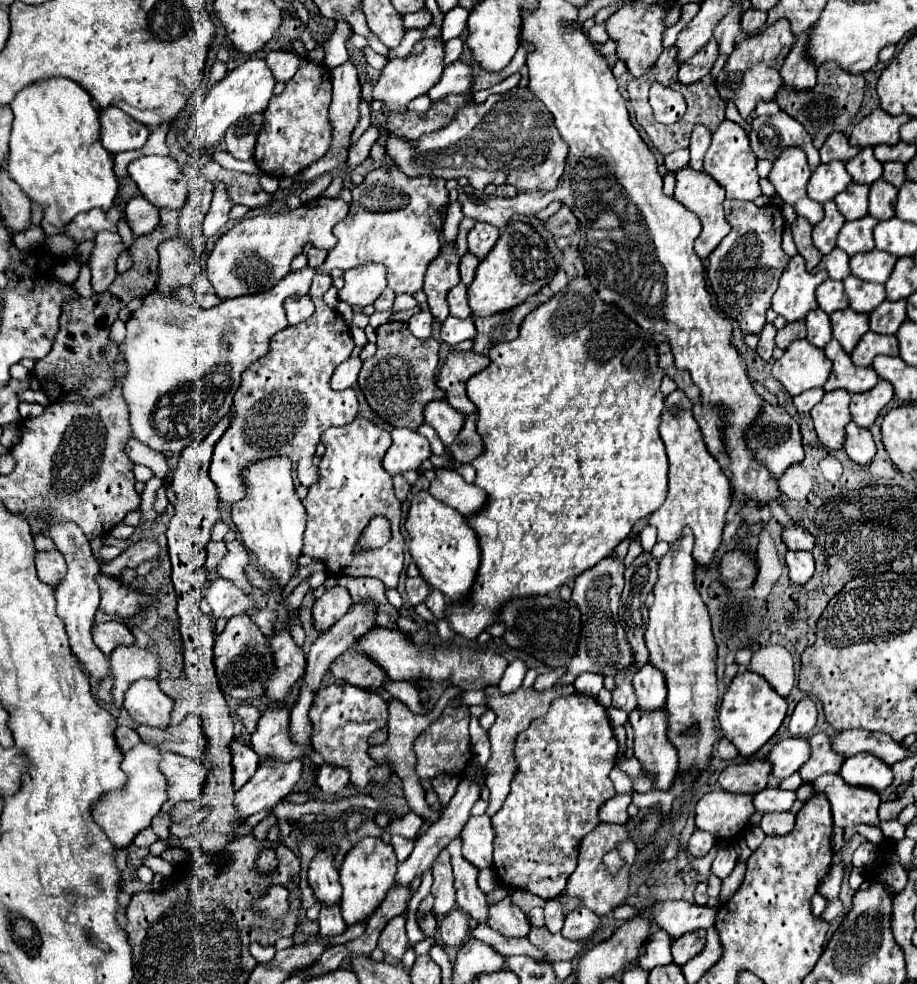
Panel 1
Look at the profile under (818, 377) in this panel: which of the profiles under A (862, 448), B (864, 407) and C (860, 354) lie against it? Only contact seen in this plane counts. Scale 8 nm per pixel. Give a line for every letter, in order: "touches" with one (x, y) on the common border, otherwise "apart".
A: apart
B: apart
C: apart

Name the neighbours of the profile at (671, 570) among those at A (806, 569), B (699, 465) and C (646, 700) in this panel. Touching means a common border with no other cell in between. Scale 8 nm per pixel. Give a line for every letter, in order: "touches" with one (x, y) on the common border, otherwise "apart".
A: apart
B: touches (692, 543)
C: touches (663, 678)

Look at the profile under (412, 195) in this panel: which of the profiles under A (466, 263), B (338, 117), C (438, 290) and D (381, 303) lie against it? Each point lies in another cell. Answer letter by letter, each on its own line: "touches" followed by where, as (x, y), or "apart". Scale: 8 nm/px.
A: apart
B: apart
C: touches (429, 265)
D: touches (392, 289)

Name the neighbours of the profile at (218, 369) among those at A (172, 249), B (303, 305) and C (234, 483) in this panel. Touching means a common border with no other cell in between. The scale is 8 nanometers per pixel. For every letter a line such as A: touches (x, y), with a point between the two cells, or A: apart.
A: touches (163, 294)
B: touches (284, 308)
C: touches (253, 363)

